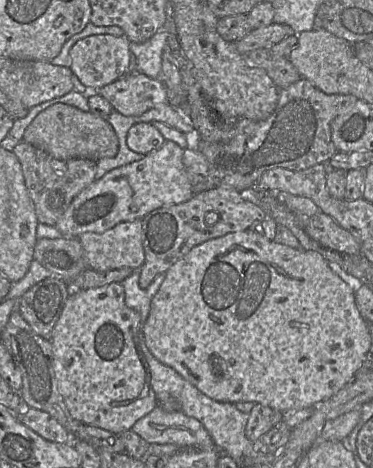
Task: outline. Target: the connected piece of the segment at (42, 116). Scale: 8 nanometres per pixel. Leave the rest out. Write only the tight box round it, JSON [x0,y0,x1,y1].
[23,104,118,162]

